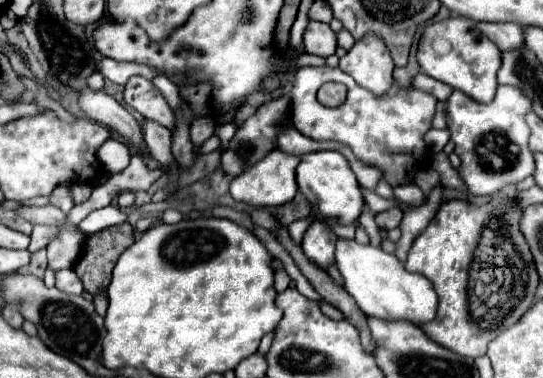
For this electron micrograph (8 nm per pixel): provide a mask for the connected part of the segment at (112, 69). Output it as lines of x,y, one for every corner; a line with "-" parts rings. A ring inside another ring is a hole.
103,58
97,66
97,70
101,72
103,78
115,82
115,84
127,84
127,80
131,76
141,74
147,80
153,80
157,76
157,72
149,66
141,66
141,64
129,64
129,62
115,62
111,58

